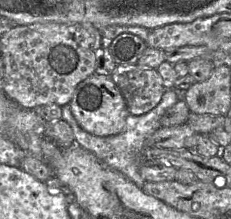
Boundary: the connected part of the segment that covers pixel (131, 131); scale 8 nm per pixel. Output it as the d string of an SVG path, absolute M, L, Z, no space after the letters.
M174 88L166 89L161 101L154 109L144 115L136 116L129 114L126 119L125 129L121 133L112 136L99 137L83 130L75 120L70 109L70 104L62 106L62 119L72 128L76 145L92 152L104 164L124 174L133 181L137 187L142 189L145 180L140 175L139 167L144 162L143 150L147 147L147 139L161 127L160 119L165 111L178 100L184 100L184 96L185 91Z

